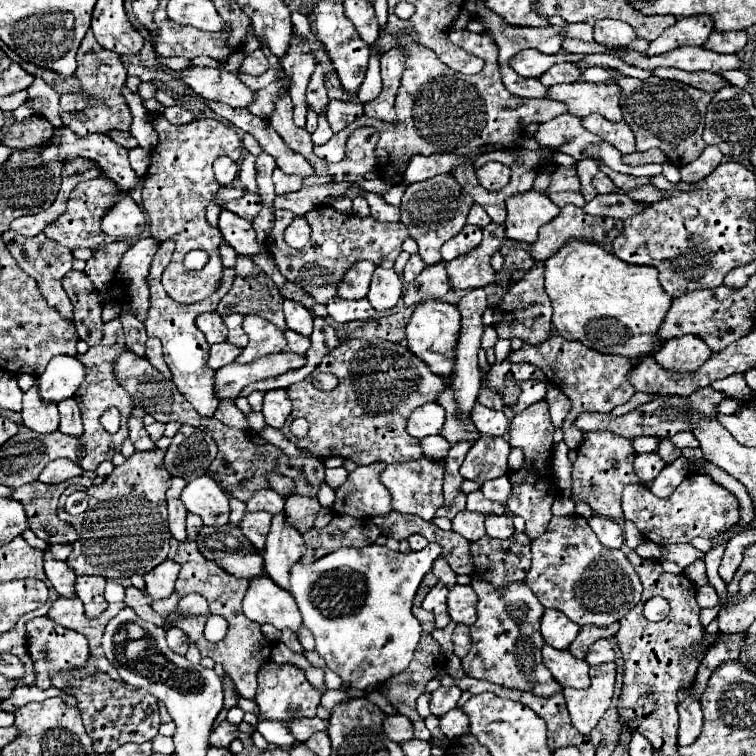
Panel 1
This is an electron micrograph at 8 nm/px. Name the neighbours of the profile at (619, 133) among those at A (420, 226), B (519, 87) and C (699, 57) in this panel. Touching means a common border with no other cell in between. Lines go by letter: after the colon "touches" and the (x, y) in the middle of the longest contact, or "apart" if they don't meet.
A: apart
B: apart
C: apart

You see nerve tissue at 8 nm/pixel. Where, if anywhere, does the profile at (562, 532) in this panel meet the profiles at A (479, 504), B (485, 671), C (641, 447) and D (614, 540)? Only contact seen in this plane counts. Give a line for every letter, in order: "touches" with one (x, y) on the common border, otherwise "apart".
A: apart
B: touches (534, 595)
C: apart
D: touches (598, 538)

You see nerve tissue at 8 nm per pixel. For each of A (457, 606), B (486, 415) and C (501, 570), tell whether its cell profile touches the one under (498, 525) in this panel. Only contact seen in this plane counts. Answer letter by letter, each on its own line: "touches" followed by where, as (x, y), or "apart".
A: apart
B: apart
C: touches (500, 538)

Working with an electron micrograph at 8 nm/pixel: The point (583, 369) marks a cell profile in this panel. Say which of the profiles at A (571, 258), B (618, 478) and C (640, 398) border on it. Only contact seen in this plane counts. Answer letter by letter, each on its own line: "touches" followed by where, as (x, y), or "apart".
A: touches (590, 347)
B: touches (581, 442)
C: touches (623, 403)

